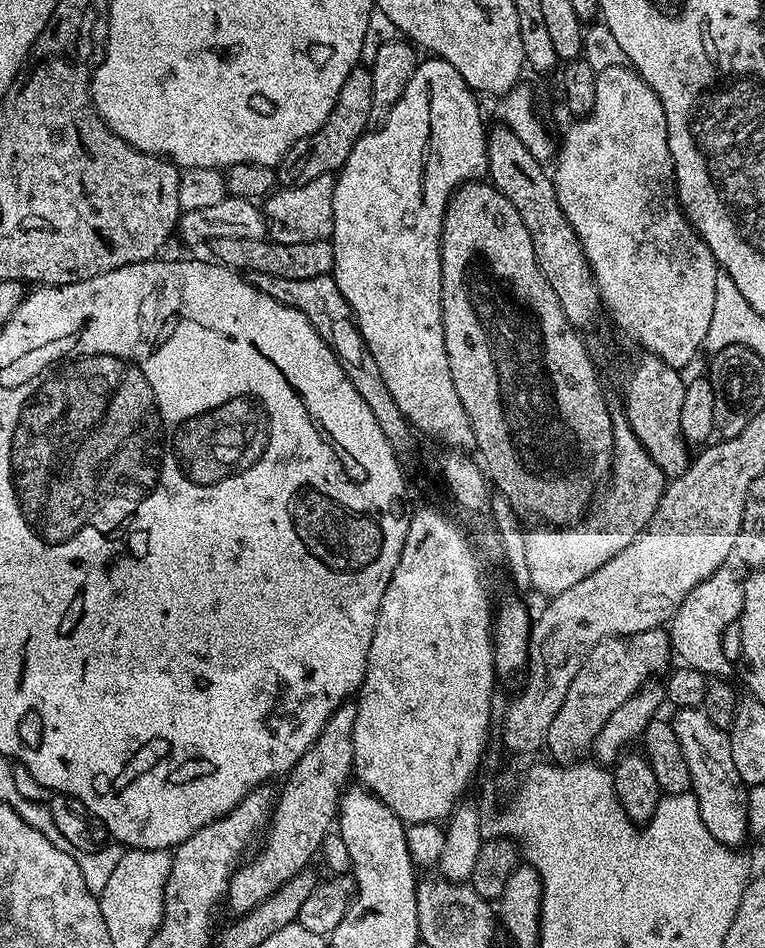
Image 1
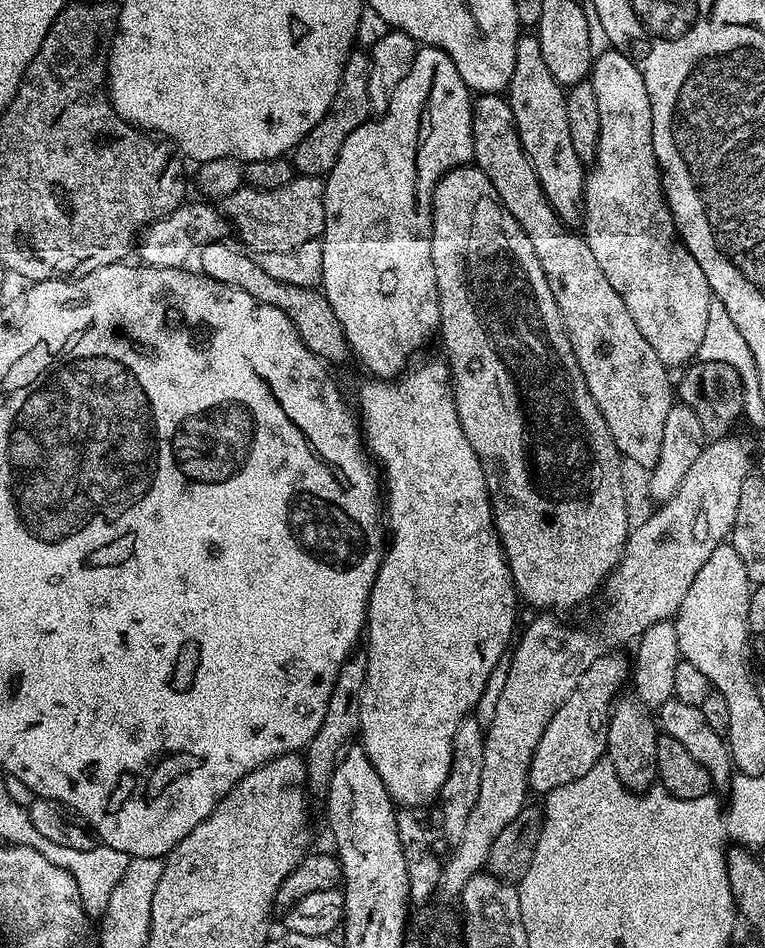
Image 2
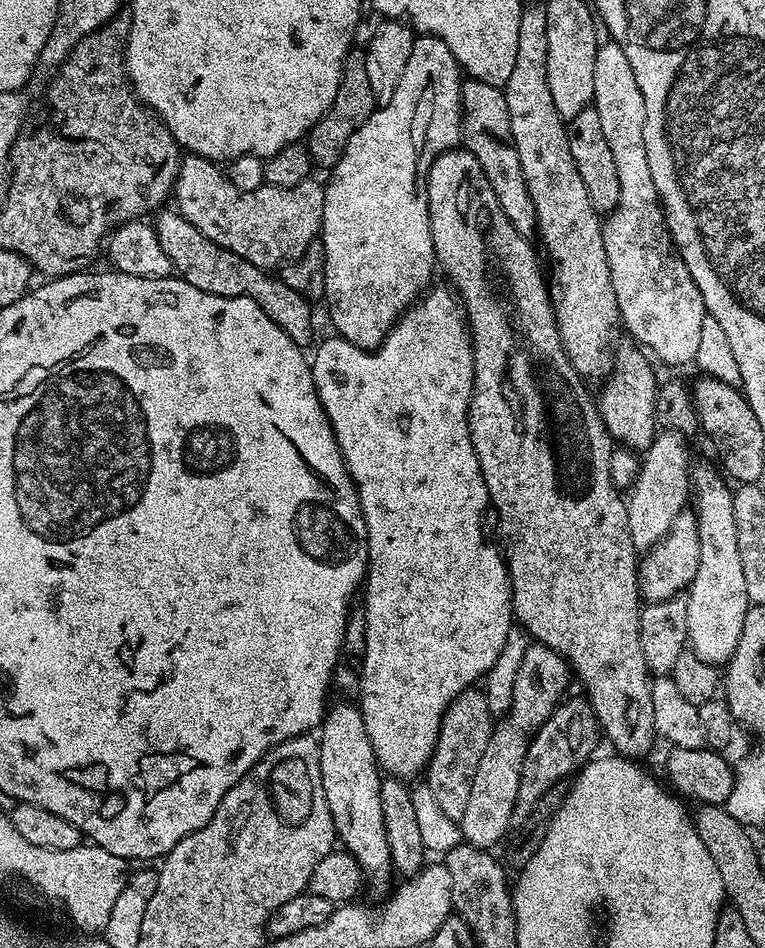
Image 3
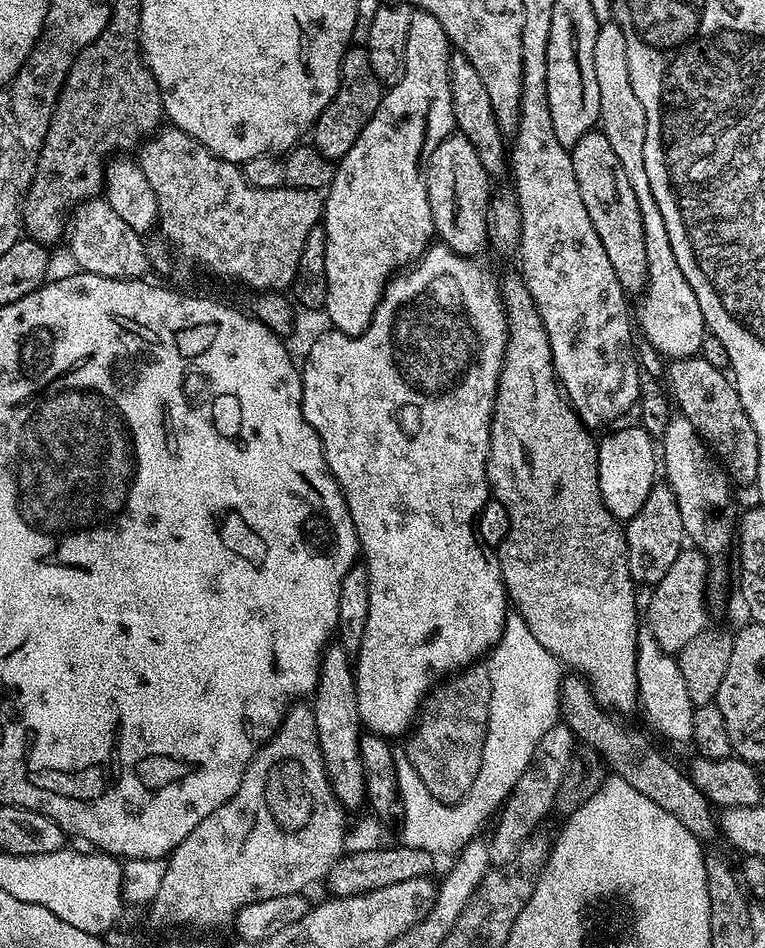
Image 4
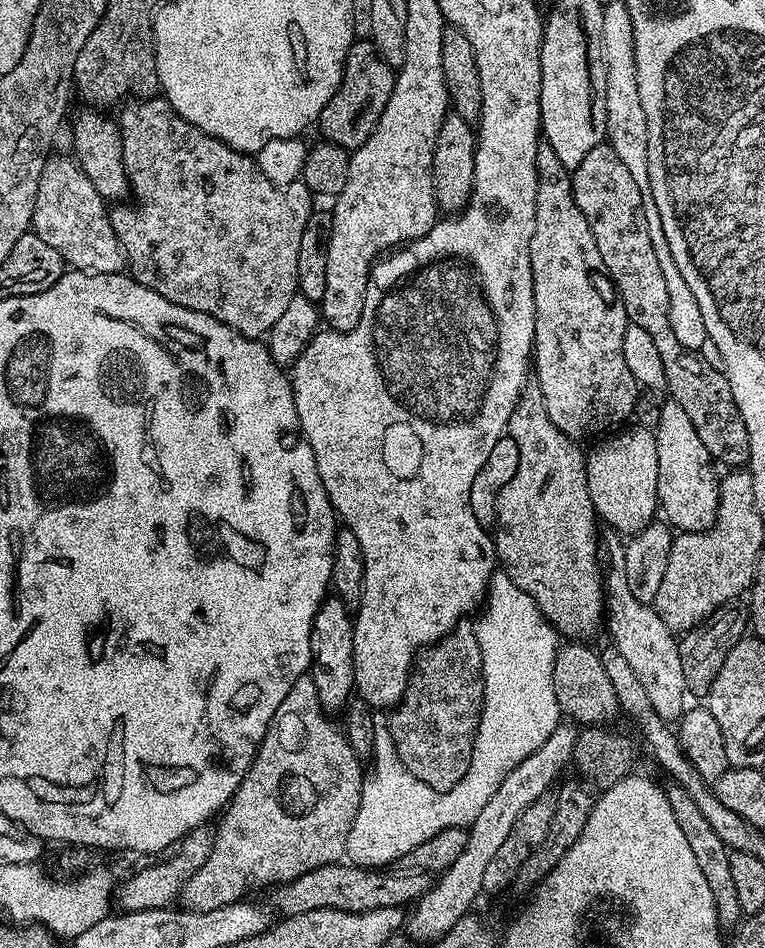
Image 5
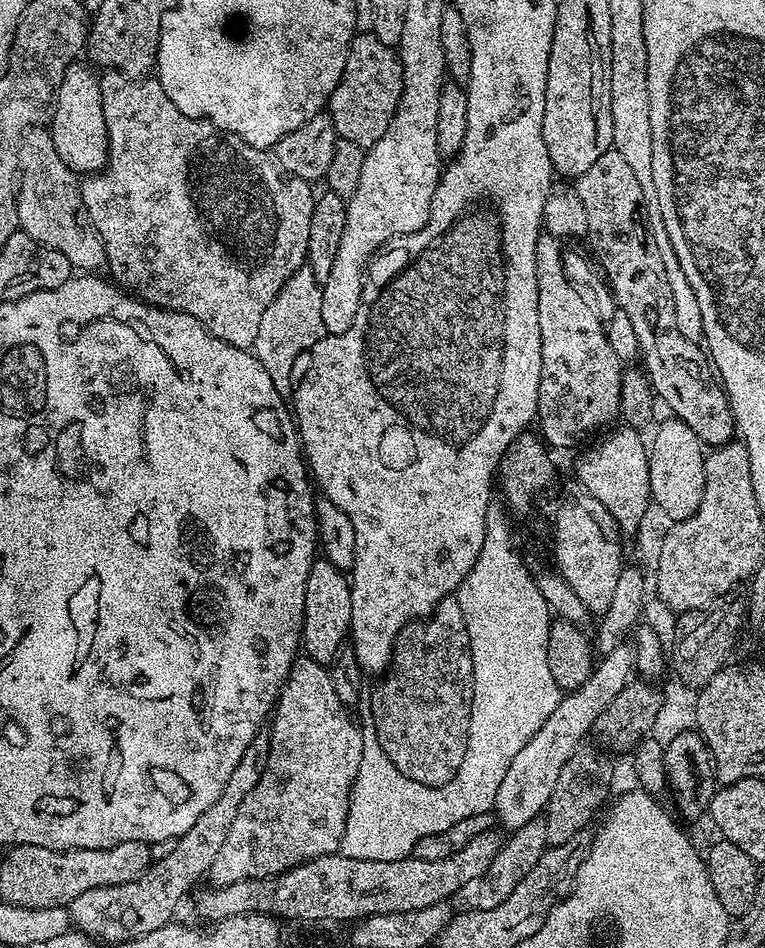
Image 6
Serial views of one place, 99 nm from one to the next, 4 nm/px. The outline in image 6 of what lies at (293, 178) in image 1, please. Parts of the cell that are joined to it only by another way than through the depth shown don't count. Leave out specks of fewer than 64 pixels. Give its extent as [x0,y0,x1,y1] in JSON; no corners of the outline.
[326,31,404,150]

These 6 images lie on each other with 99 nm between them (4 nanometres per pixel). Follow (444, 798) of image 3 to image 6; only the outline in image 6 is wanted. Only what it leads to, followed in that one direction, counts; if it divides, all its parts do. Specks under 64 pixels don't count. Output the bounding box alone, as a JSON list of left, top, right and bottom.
[370,595,473,788]

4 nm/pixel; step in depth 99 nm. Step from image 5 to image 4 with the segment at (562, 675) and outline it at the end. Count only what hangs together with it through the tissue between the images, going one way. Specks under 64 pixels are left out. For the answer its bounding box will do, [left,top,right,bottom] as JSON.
[560,674,718,842]

